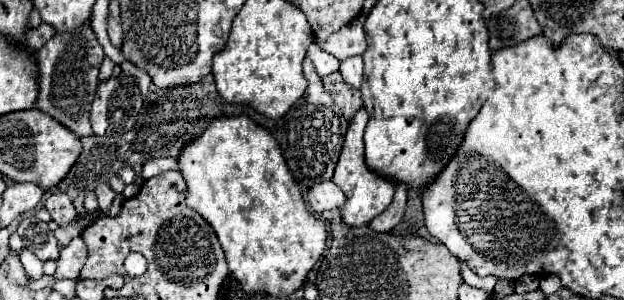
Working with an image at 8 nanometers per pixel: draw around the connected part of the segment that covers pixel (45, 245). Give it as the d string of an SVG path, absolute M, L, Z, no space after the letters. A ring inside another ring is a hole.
M33 213L23 215L17 233L21 235L25 247L31 253L35 253L41 261L47 261L47 259L57 261L59 259L59 245L57 245L53 231L49 229L47 223L39 221Z

